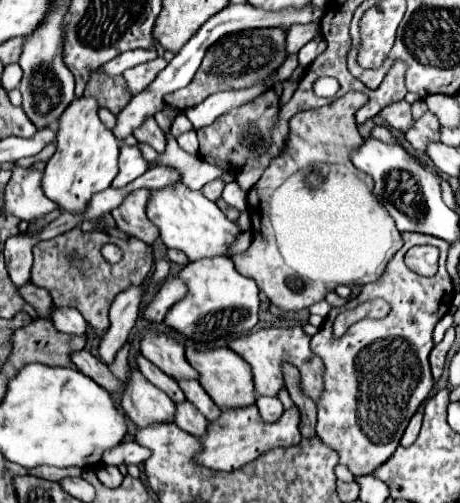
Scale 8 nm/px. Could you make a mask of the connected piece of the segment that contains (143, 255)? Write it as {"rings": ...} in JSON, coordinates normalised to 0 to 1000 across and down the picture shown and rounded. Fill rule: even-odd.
{"rings":[[[159,453],[124,473],[85,481],[72,493],[72,533],[67,533],[67,561],[76,569],[98,573],[120,608],[159,608],[167,612],[180,632],[202,648],[207,660],[228,660],[237,652],[237,636],[233,636],[233,620],[237,608],[246,600],[246,592],[285,573],[285,569],[307,569],[333,529],[333,509],[328,509],[328,493],[324,485],[298,477],[298,473],[280,473],[280,477],[263,477],[263,473],[241,473],[228,461],[176,461],[176,453]],[[233,481],[250,481],[263,497],[267,497],[267,517],[254,525],[237,525],[224,509],[220,509],[220,493]],[[146,505],[172,505],[180,509],[180,529],[176,537],[185,541],[185,553],[172,545],[167,533],[154,533],[154,525],[146,521]]]}

